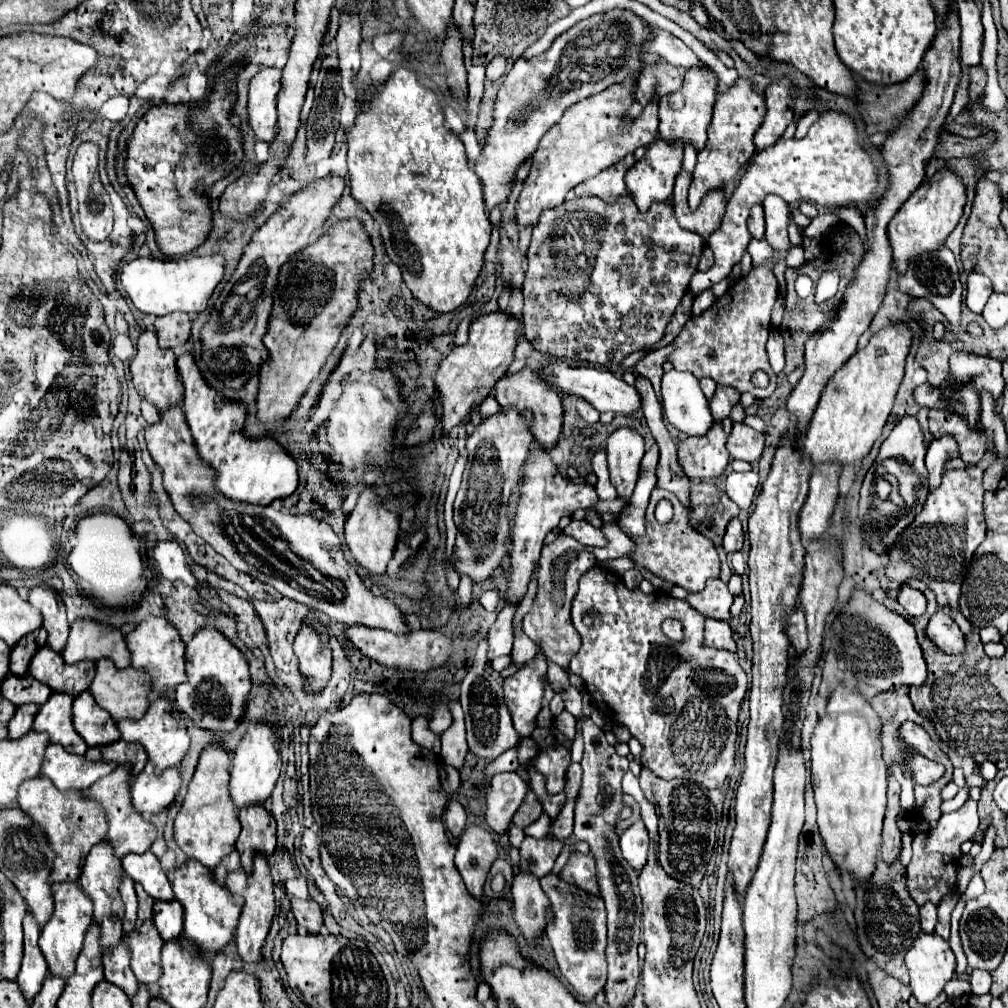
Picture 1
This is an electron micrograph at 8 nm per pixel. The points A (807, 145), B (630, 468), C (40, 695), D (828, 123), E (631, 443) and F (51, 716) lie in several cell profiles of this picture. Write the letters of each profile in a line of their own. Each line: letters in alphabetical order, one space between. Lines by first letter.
A D
B E
C
F

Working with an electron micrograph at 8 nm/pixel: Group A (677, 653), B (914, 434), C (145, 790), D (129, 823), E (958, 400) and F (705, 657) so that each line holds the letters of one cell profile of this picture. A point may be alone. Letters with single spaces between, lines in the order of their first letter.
A F
B
C
D
E

